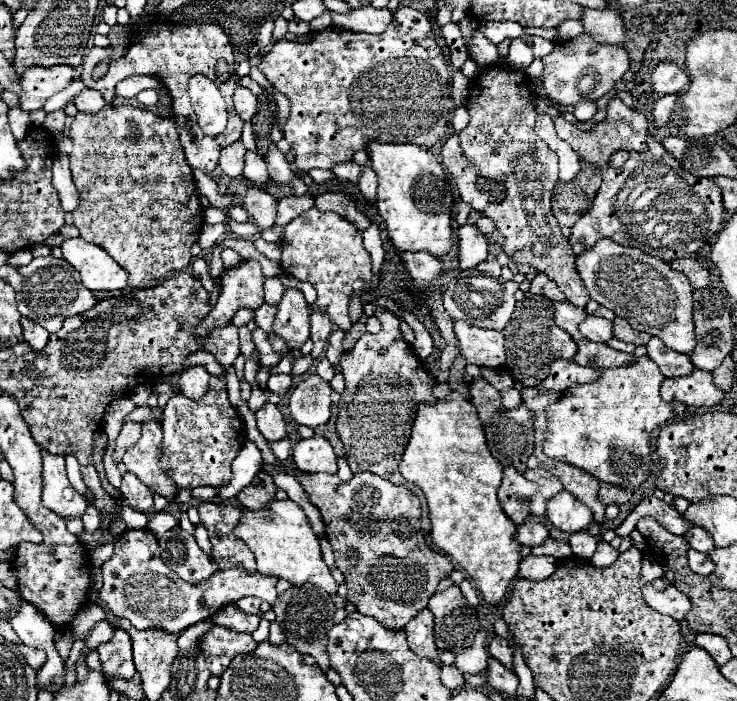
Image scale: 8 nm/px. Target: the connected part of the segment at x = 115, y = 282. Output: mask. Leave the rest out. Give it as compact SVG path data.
M70 238L62 244L62 256L80 274L82 284L92 292L122 290L126 286L126 270L96 244L82 238Z

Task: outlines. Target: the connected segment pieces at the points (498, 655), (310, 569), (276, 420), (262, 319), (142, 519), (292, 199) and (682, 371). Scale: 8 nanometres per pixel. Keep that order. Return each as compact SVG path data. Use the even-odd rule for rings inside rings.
M494 636L494 640L490 642L490 654L492 654L492 658L496 658L500 664L504 664L508 670L512 670L514 666L512 666L512 656L514 656L514 650L510 648L510 644L504 640L504 638L500 638L500 636Z
M272 500L264 510L248 510L242 508L240 524L234 528L236 538L242 538L256 558L256 570L266 576L278 576L294 586L302 586L306 582L326 590L328 594L336 594L338 584L332 578L326 562L320 554L320 540L314 536L304 510L294 500Z
M266 404L256 412L258 420L258 430L260 434L272 442L272 440L282 440L286 436L286 424L282 420L280 410L274 404Z
M262 304L256 312L254 312L254 322L258 328L262 328L266 334L272 334L272 322L274 322L274 316L276 316L276 306L270 306L270 304Z
M118 502L118 506L120 506L122 520L128 524L128 528L146 528L146 526L148 526L148 514L136 512L134 508L128 508L128 506L122 504L122 502Z
M306 192L302 196L288 196L278 200L278 216L276 216L276 224L284 226L290 220L294 220L296 216L300 216L302 212L310 210L314 206L314 198Z
M650 338L648 346L646 346L646 352L648 352L648 358L652 362L656 362L656 366L660 368L660 372L666 378L686 376L686 374L690 374L694 370L688 354L678 354L674 350L666 348L660 338Z

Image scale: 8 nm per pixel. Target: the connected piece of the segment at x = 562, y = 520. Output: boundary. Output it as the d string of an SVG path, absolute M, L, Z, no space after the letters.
M562 490L552 496L552 500L548 500L546 518L554 528L562 532L580 532L592 522L592 512L588 506L580 504L580 500L576 500L572 494Z

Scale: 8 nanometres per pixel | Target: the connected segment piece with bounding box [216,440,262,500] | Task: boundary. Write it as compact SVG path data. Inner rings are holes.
M246 440L244 448L240 450L240 454L236 456L236 460L232 462L232 480L226 486L216 486L216 494L222 500L234 498L242 488L246 488L252 478L258 474L262 464L262 454L256 448L254 442Z

